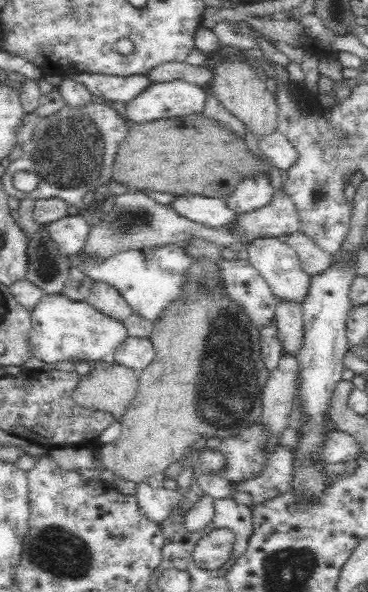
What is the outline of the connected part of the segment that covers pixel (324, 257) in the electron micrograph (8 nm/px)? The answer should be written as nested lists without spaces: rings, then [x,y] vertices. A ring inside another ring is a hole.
[[[299,230],[280,236],[280,240],[296,251],[303,271],[311,277],[325,273],[333,262],[331,254],[325,253],[312,239]]]

